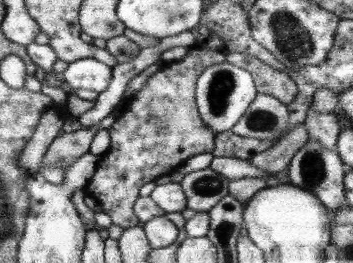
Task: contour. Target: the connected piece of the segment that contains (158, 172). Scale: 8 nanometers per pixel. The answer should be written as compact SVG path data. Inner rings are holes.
M191 49L186 57L166 65L148 78L148 81L140 88L140 91L129 99L117 112L117 118L108 133L111 139L111 148L100 157L94 173L94 189L87 193L102 205L106 215L110 215L112 223L123 229L136 226L139 222L135 214L135 202L140 197L140 188L146 183L155 182L158 177L170 173L170 167L174 169L182 165L186 159L200 155L200 153L211 153L215 150L215 133L208 128L200 112L196 109L195 94L199 92L200 75L204 69L226 60L226 54L209 49Z

